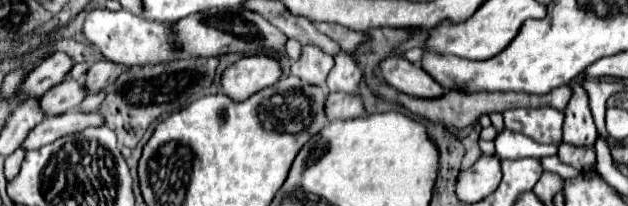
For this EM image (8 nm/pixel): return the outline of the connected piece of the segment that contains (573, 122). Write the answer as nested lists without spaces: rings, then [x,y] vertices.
[[[586,74],[576,76],[574,80],[570,80],[570,90],[572,90],[572,98],[566,106],[566,118],[564,118],[564,142],[576,144],[576,146],[586,146],[586,144],[594,144],[598,134],[596,134],[596,126],[594,126],[594,118],[590,112],[590,98],[588,92],[584,90],[584,80]]]

